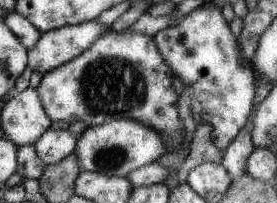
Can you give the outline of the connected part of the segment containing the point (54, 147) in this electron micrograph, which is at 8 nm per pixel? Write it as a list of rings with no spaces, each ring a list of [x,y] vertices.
[[[48,129],[35,143],[39,159],[45,165],[56,164],[59,160],[74,153],[78,136],[67,130]]]

